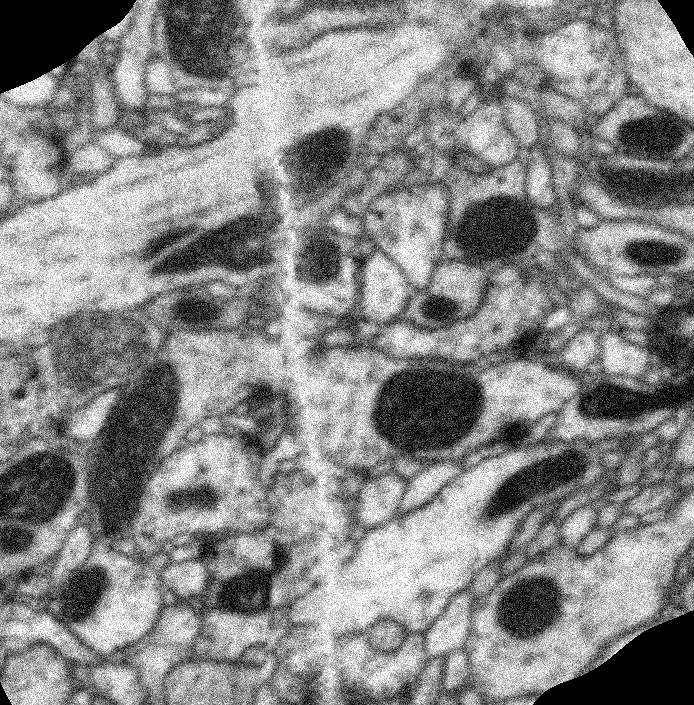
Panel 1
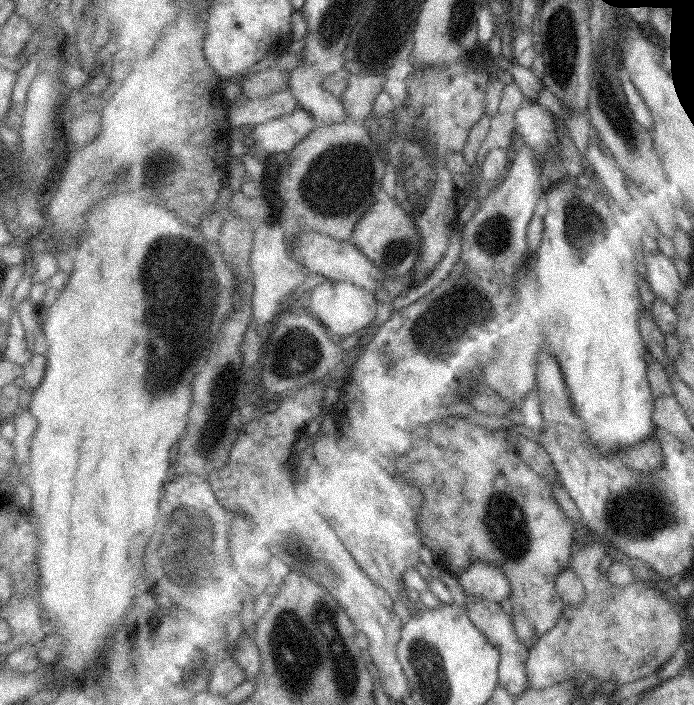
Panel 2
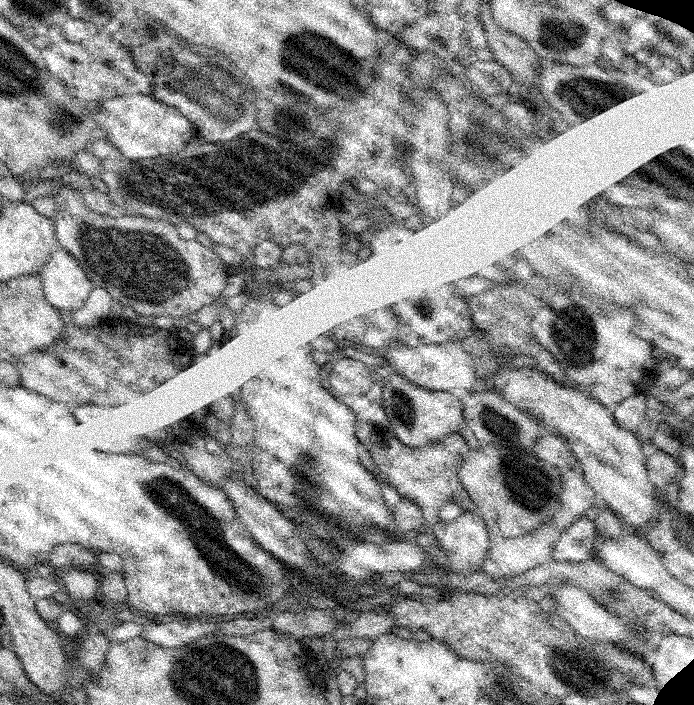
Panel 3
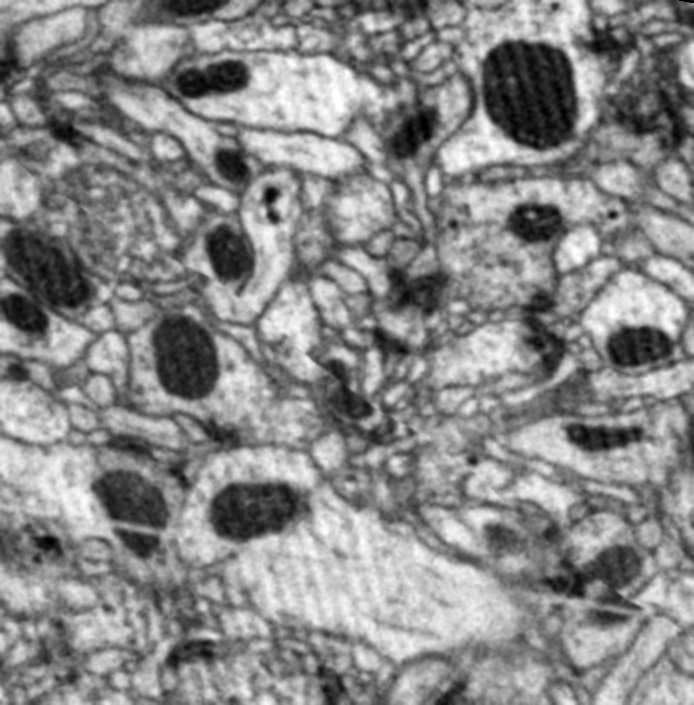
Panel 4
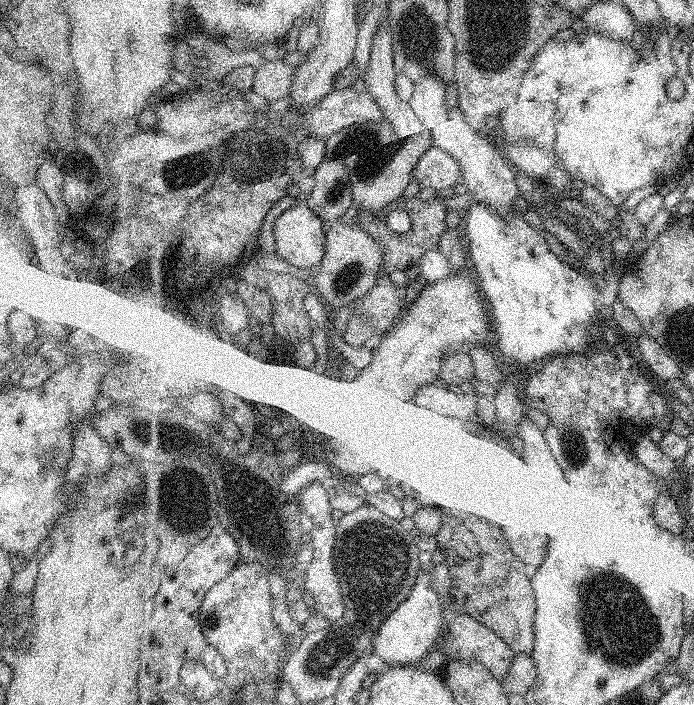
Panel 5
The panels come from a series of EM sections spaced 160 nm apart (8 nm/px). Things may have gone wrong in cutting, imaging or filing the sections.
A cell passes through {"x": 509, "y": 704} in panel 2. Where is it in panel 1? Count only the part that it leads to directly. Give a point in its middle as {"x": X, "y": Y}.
{"x": 16, "y": 628}

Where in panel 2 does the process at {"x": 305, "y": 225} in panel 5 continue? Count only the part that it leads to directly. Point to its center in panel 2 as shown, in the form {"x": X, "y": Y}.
{"x": 348, "y": 310}

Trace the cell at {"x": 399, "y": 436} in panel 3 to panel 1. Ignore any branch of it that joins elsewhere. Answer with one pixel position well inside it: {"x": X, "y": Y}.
{"x": 456, "y": 294}

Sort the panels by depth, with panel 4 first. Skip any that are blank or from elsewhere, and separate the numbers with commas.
4, 2, 1, 3, 5

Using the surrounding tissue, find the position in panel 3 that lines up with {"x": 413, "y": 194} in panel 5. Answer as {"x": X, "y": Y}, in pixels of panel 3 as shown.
{"x": 450, "y": 482}

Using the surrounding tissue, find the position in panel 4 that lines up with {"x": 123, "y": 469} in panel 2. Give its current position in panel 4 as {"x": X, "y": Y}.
{"x": 428, "y": 582}

